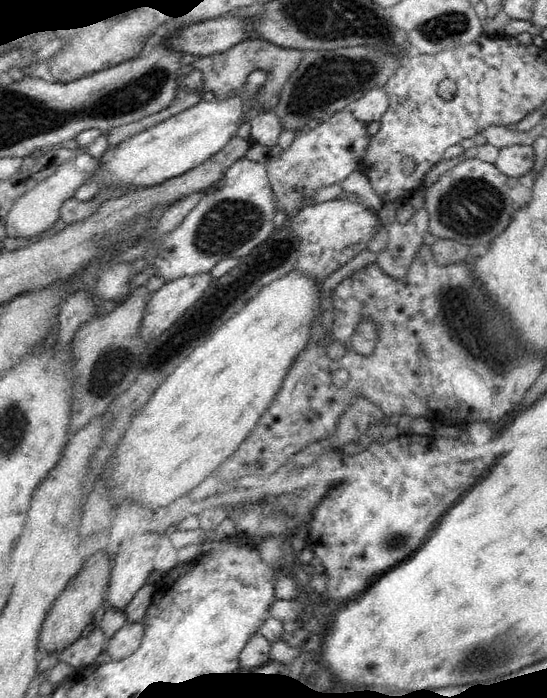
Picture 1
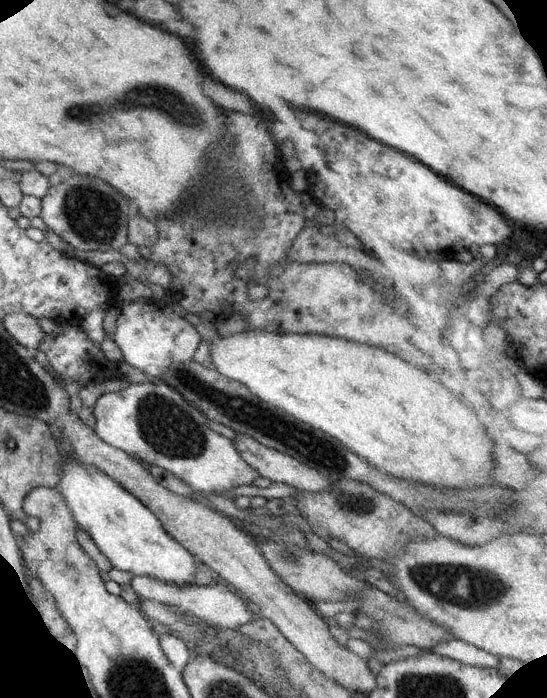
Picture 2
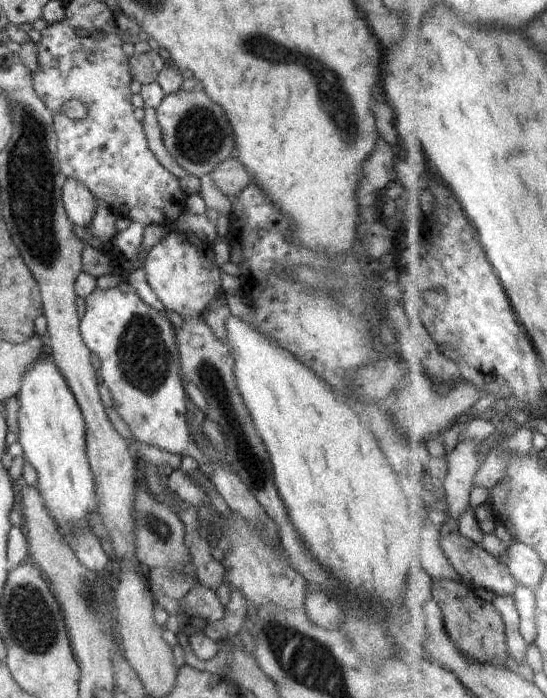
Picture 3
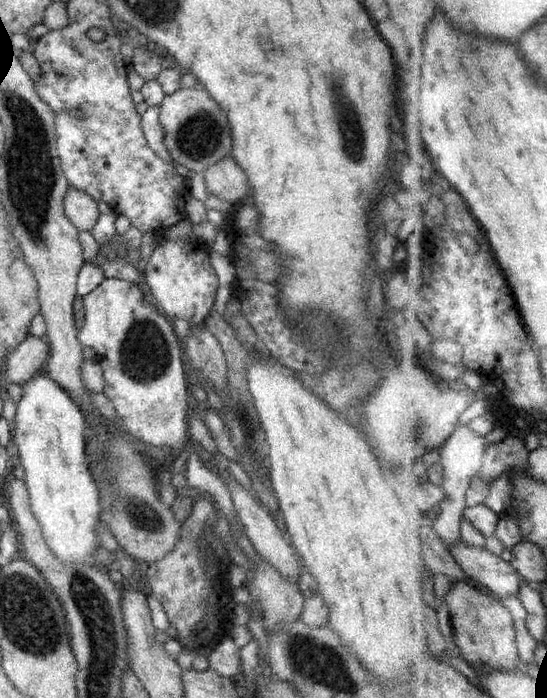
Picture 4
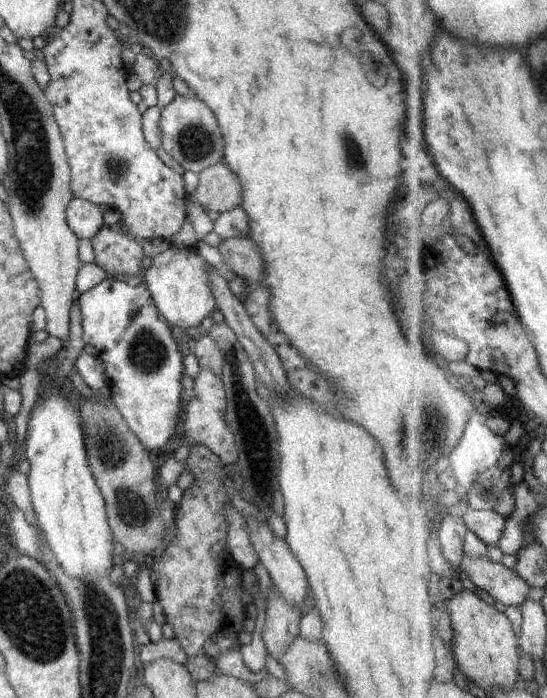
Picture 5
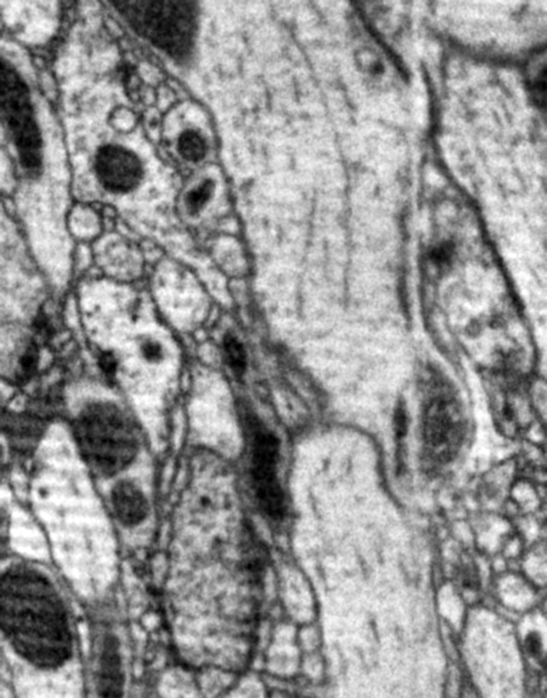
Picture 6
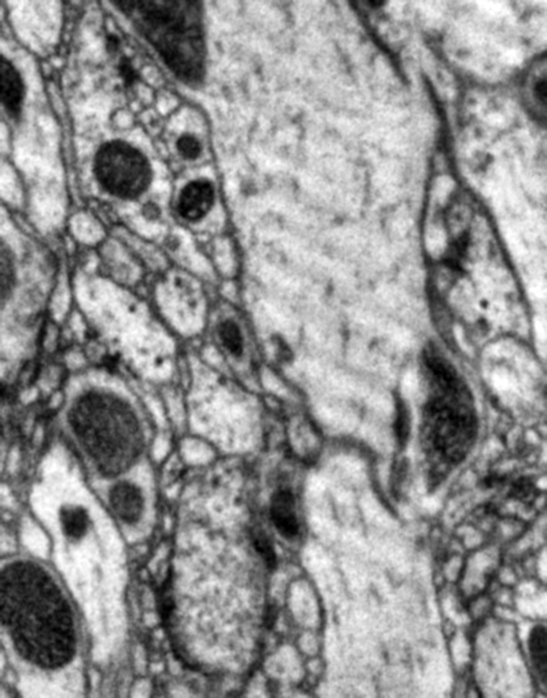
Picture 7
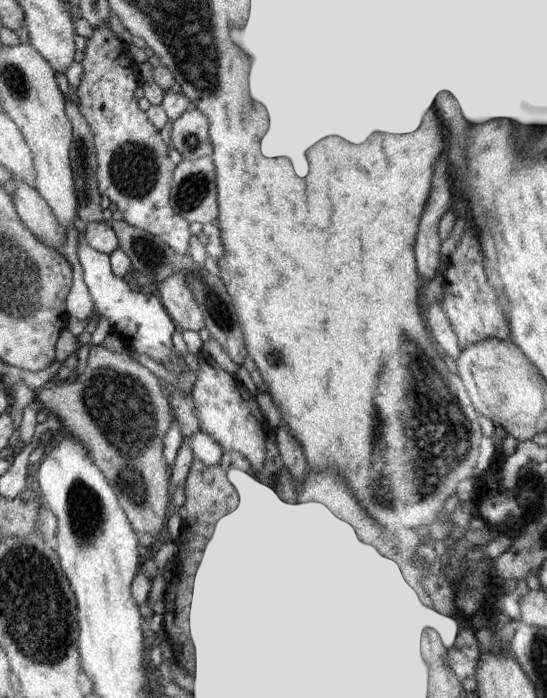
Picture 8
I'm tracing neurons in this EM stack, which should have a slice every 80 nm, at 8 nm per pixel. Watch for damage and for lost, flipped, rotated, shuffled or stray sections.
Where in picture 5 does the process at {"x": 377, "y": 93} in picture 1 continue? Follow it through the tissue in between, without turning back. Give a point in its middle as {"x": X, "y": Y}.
{"x": 85, "y": 220}

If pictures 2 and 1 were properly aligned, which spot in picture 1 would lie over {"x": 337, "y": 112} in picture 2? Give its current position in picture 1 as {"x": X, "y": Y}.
{"x": 476, "y": 496}

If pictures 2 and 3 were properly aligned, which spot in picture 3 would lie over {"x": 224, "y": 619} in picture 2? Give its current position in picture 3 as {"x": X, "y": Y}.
{"x": 74, "y": 553}

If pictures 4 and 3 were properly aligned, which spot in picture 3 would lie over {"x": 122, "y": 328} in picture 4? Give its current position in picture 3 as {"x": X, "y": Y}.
{"x": 122, "y": 329}

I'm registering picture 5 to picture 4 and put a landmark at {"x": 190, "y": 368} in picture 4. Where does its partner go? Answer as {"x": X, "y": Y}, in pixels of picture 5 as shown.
{"x": 188, "y": 372}

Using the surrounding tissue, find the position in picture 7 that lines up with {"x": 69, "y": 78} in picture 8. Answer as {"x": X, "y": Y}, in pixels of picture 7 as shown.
{"x": 59, "y": 75}

